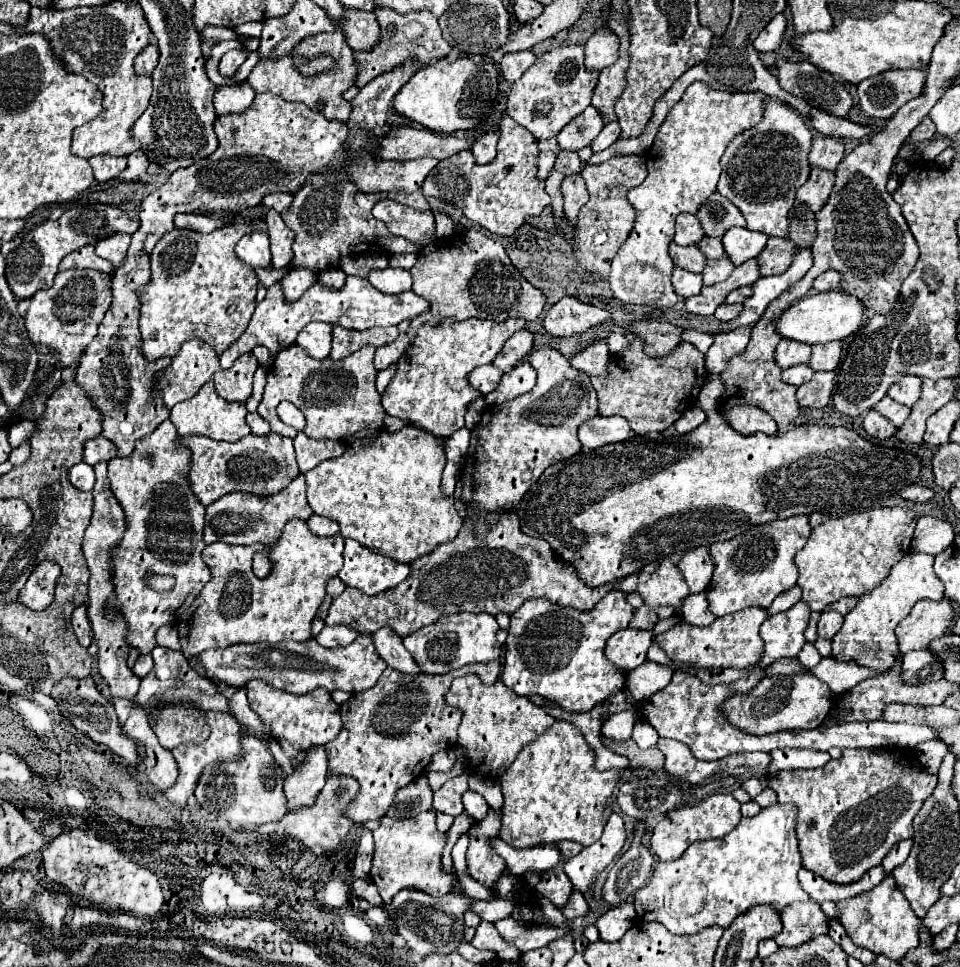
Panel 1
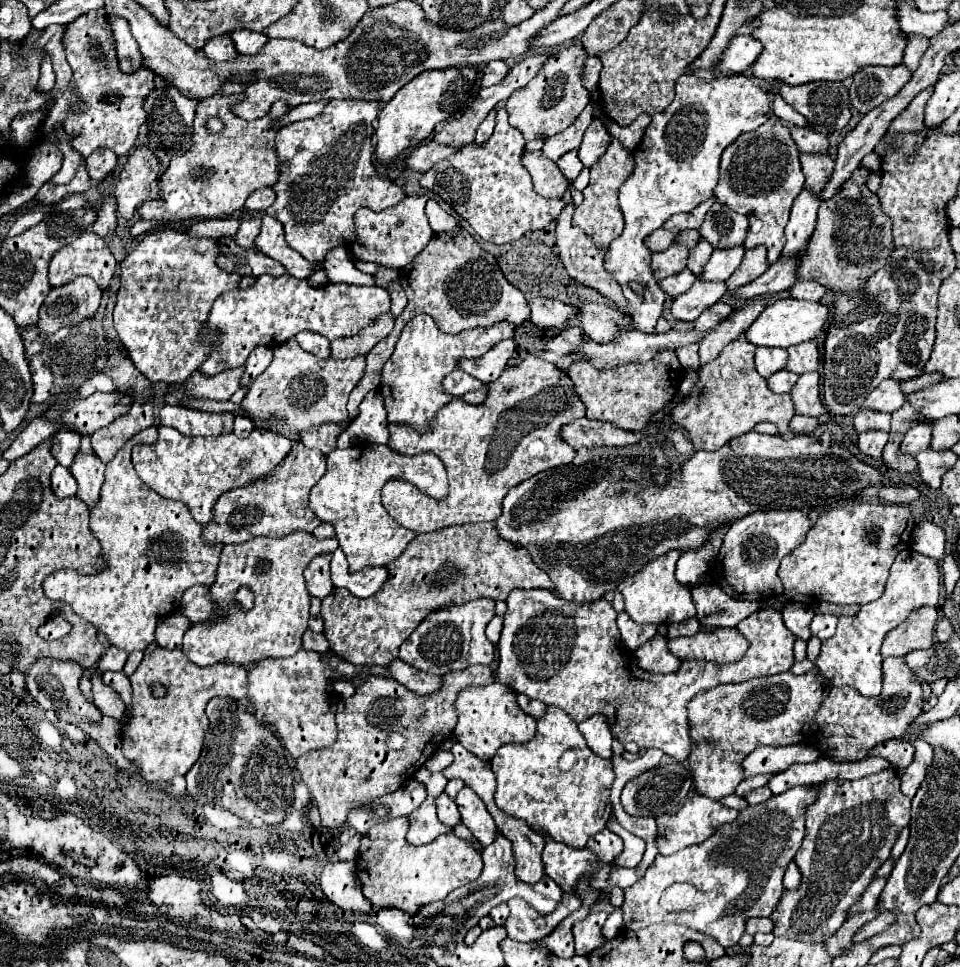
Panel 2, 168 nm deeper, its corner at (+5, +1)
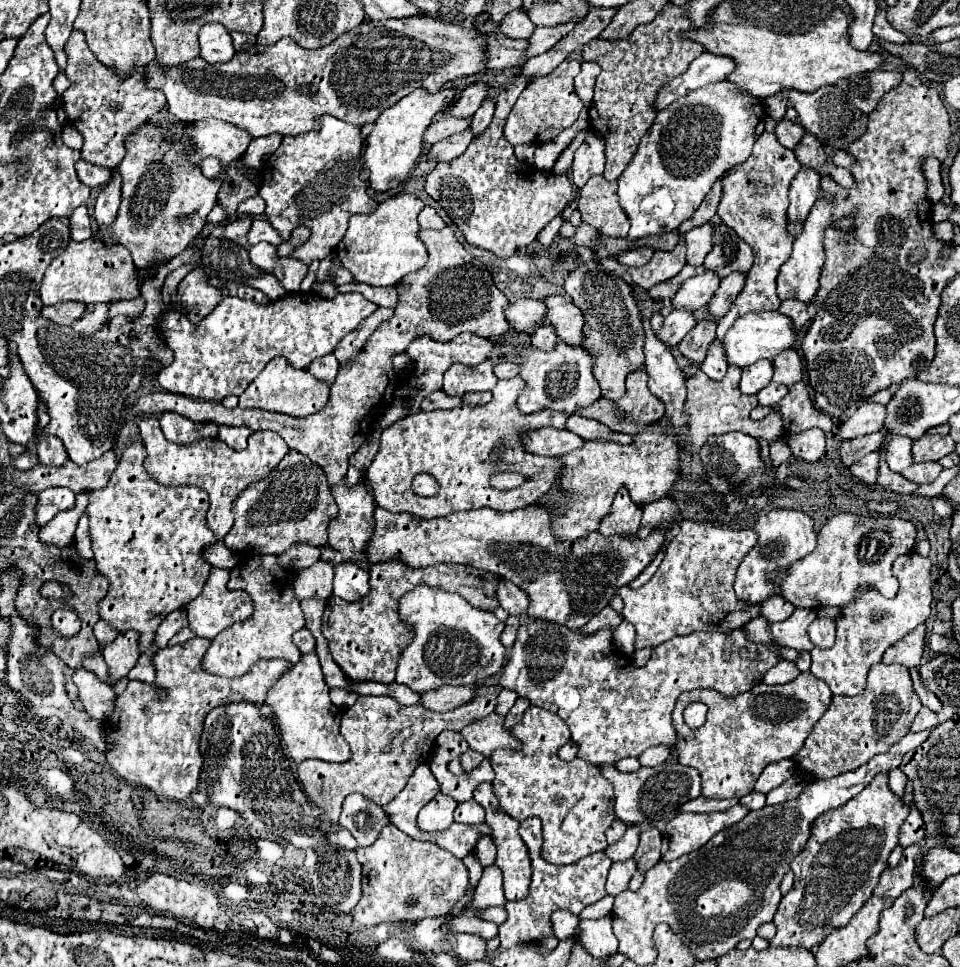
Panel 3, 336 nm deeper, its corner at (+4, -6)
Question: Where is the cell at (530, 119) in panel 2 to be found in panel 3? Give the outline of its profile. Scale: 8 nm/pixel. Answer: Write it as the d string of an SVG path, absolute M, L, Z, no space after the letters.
M566 58L554 72L542 76L540 80L532 80L524 88L524 92L518 96L516 104L512 106L504 126L506 140L512 146L550 142L554 140L554 136L558 136L558 132L574 124L574 120L578 118L578 112L582 110L582 102L574 92L574 78L578 72L580 72L580 62Z

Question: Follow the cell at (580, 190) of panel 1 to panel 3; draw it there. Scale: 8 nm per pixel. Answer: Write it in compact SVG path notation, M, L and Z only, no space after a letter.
M590 266L576 268L568 274L564 290L584 314L584 342L580 346L594 358L592 372L600 384L602 398L616 402L624 396L626 376L644 366L644 328L630 284L614 272L604 272L602 278L596 276L600 274Z

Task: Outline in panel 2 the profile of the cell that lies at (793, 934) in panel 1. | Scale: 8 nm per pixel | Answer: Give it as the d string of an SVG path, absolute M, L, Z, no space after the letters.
M883 769L875 775L867 775L857 781L837 781L829 779L821 785L813 785L817 799L805 811L805 839L795 855L795 863L803 875L801 887L797 891L785 891L771 919L775 923L773 935L797 941L825 941L829 939L845 921L847 909L863 895L865 887L873 879L873 873L885 863L889 851L901 833L909 825L911 797L901 791L901 777L895 769Z

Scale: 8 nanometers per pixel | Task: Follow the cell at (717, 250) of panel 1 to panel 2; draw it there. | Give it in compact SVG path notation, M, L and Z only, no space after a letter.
M685 231L685 233L681 233L681 237L677 237L677 243L679 245L685 245L687 249L693 249L697 243L701 241L701 235L699 235L699 231Z

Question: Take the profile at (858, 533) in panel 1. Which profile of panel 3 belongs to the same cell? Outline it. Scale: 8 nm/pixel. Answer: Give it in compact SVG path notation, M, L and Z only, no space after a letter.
M838 514L830 518L820 534L818 546L814 552L804 556L802 560L794 562L788 570L788 576L782 582L782 596L794 604L794 608L824 608L824 606L842 606L856 596L858 586L878 588L882 596L894 598L898 592L898 580L892 576L892 562L914 548L916 540L916 526L910 520L890 518L890 516L858 516L855 514Z

